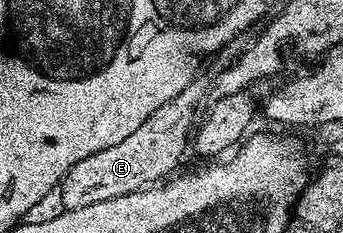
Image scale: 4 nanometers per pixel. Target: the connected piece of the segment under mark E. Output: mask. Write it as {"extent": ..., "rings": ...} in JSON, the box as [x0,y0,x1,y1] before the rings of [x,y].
{"extent":[59,81,207,211],"rings":[[[200,81],[187,84],[183,93],[167,101],[167,105],[159,105],[159,109],[155,109],[155,113],[151,113],[151,117],[147,117],[147,121],[143,121],[131,137],[119,141],[119,145],[99,149],[99,153],[91,153],[91,157],[83,157],[83,161],[71,165],[59,184],[60,206],[67,211],[83,209],[99,201],[111,201],[127,193],[144,191],[146,187],[160,184],[166,177],[172,176],[185,155],[185,147],[187,151],[190,146],[191,130],[198,118],[205,91],[207,95],[206,84],[204,87]]]}

